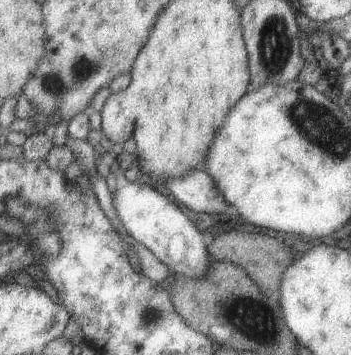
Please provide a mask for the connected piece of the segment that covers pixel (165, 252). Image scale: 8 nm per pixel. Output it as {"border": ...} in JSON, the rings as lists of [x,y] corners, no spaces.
{"border":[[[128,180],[125,185],[116,189],[111,198],[115,214],[127,234],[163,263],[169,274],[180,274],[187,278],[205,275],[209,261],[212,260],[207,253],[208,240],[173,201],[169,201],[149,186]]]}

